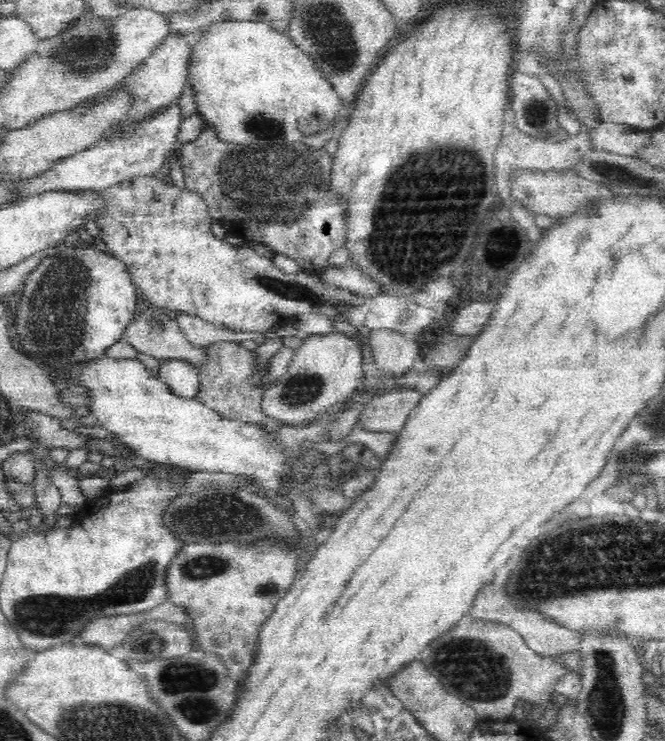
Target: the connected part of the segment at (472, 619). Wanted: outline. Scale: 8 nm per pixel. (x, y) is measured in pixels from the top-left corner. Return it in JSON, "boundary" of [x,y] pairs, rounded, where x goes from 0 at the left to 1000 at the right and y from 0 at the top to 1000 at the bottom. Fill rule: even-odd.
{"boundary":[[[711,827],[653,861],[635,877],[632,891],[677,937],[713,955],[722,972],[768,970],[779,945],[833,953],[830,937],[836,920],[853,908],[829,887],[800,877],[768,845],[749,837],[716,834]]]}

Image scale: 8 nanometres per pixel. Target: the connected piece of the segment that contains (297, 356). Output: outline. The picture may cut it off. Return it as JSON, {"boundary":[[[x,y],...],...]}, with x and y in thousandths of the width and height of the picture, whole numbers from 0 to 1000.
{"boundary":[[[538,445],[529,455],[504,447],[493,453],[475,451],[460,456],[457,464],[442,472],[430,503],[400,529],[394,552],[405,557],[405,561],[448,579],[454,570],[514,543],[547,516],[546,467],[550,462]]]}

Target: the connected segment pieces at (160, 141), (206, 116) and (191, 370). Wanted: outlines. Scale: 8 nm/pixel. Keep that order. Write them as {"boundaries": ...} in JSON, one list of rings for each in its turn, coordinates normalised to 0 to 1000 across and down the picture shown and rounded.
{"boundaries":[[[[265,139],[212,170],[189,171],[186,182],[171,181],[164,192],[153,189],[134,201],[93,213],[54,238],[30,244],[15,256],[15,265],[21,270],[33,270],[81,258],[102,258],[114,263],[126,263],[135,258],[150,260],[177,243],[195,243],[198,238],[215,233],[232,235],[251,221],[251,212],[259,204],[269,175],[271,147]]],[[[334,27],[311,34],[286,61],[280,86],[280,111],[286,112],[295,136],[295,154],[319,171],[335,193],[405,197],[445,192],[466,178],[487,174],[508,157],[508,130],[496,113],[469,89],[457,69],[442,62],[424,43],[397,27]]],[[[241,486],[235,509],[253,518],[254,525],[268,534],[296,534],[298,501],[281,486]]]]}

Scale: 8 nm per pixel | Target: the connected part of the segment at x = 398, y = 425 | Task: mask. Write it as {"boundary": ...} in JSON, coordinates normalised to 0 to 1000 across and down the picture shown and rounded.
{"boundary":[[[589,525],[589,529],[561,534],[538,559],[538,575],[553,583],[602,583],[612,561],[636,537],[623,525]]]}

